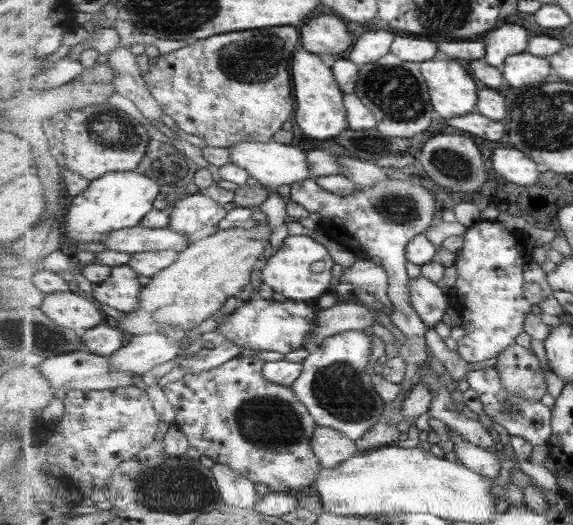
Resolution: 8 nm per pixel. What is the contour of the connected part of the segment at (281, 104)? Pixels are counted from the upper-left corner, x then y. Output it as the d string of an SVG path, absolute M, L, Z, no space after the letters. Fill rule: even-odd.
M278 27L278 29L256 29L256 31L246 31L246 33L222 33L222 35L216 35L208 37L204 40L196 41L194 44L184 46L177 51L173 51L164 55L160 55L157 59L156 65L149 67L149 71L144 74L144 80L146 81L149 90L152 95L158 100L158 103L162 106L163 113L170 116L179 129L190 135L196 135L200 140L203 140L203 144L209 147L220 147L223 149L229 149L238 145L238 143L244 143L246 141L268 143L272 141L274 133L280 133L282 125L292 117L294 113L294 97L292 97L292 77L290 77L290 63L292 63L292 57L298 49L298 43L300 43L300 31L296 27Z

